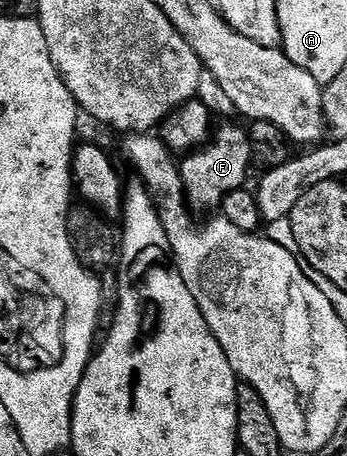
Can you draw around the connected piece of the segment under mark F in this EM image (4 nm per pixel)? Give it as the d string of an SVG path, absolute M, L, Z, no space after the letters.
M223 125L214 130L210 141L186 154L179 161L179 174L183 176L183 192L192 210L218 210L230 192L248 184L247 172L253 169L251 138L248 130L239 125Z

